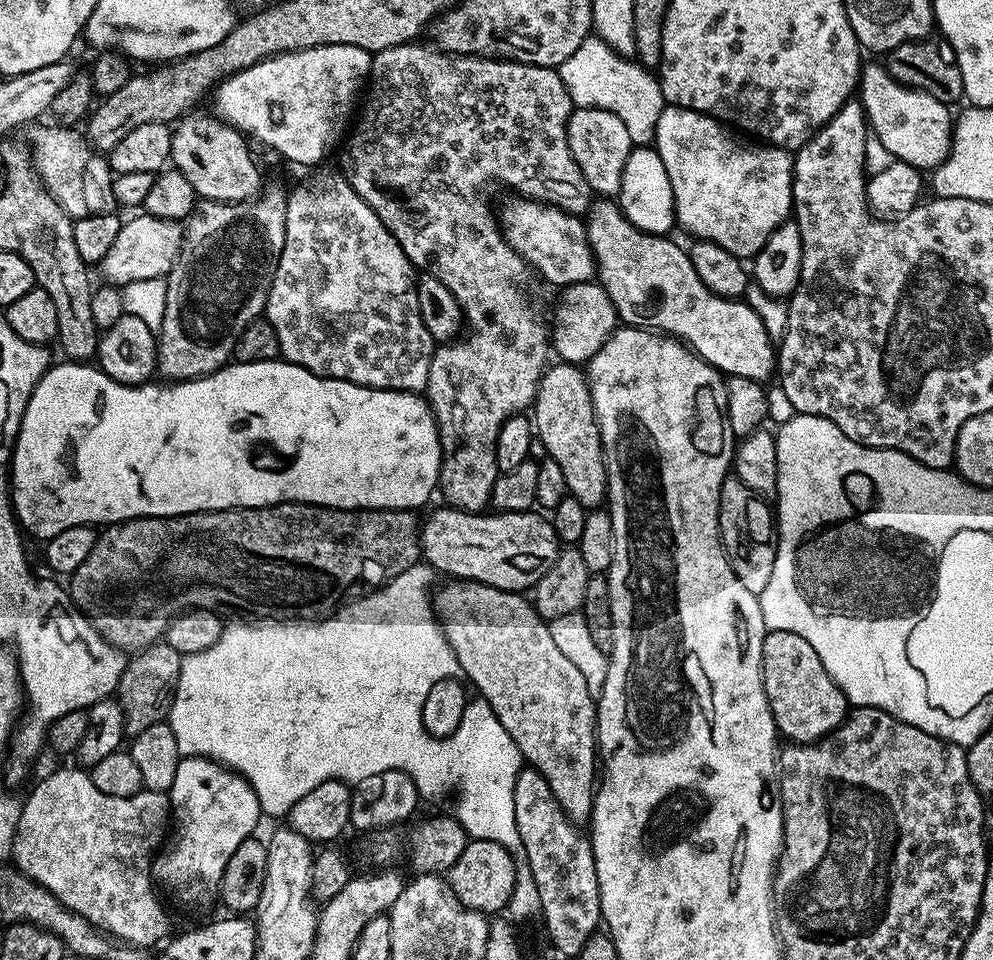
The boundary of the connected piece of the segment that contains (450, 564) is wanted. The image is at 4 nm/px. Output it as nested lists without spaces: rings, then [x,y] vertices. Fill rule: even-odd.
[[[440,506],[437,512],[423,517],[420,525],[420,551],[423,559],[437,573],[445,572],[445,577],[458,580],[470,580],[486,586],[494,586],[498,590],[507,592],[527,593],[536,587],[537,582],[554,566],[558,558],[562,543],[552,528],[551,519],[536,510],[527,512],[497,512],[489,511],[487,514],[463,512],[457,508]]]

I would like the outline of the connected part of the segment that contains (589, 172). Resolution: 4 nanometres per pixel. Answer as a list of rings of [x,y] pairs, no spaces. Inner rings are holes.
[[[575,107],[567,122],[567,141],[570,152],[593,193],[600,196],[617,195],[621,188],[626,158],[634,147],[623,121],[604,109]]]

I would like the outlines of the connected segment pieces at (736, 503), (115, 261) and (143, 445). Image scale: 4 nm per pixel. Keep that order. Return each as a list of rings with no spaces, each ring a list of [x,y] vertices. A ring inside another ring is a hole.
[[[735,478],[725,480],[720,491],[720,538],[724,541],[724,552],[738,582],[742,582],[742,586],[757,597],[762,590],[766,590],[766,582],[770,582],[776,557],[778,528],[774,523],[773,509],[771,512],[768,504],[765,497],[756,496],[754,490]]]
[[[136,215],[133,220],[125,219],[121,223],[114,246],[110,246],[106,258],[98,265],[98,271],[108,279],[105,281],[109,285],[123,286],[130,282],[142,282],[142,278],[167,277],[180,253],[184,230],[177,221]]]
[[[283,358],[268,361],[256,361],[249,364],[229,362],[216,372],[208,376],[200,376],[197,380],[181,380],[179,382],[149,382],[146,384],[120,384],[114,378],[110,378],[99,367],[88,362],[63,362],[57,366],[49,367],[44,377],[36,383],[32,397],[28,399],[28,405],[24,411],[24,417],[20,423],[20,432],[16,436],[16,442],[12,449],[10,461],[10,499],[16,513],[16,519],[25,533],[33,532],[36,536],[47,538],[54,534],[62,534],[67,528],[81,526],[111,526],[123,524],[125,520],[143,520],[145,516],[185,516],[191,512],[221,512],[223,508],[267,508],[269,504],[321,504],[327,508],[407,508],[420,510],[420,507],[431,498],[432,492],[437,491],[440,483],[440,435],[436,429],[436,417],[432,415],[431,407],[423,395],[415,392],[399,392],[389,388],[367,388],[354,382],[334,380],[330,376],[315,376],[310,370],[306,370],[297,364],[289,364]]]

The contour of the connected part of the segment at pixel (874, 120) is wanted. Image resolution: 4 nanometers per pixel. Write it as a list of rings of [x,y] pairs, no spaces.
[[[865,63],[860,69],[860,82],[858,85],[858,99],[864,107],[864,119],[868,121],[871,132],[879,138],[882,146],[890,150],[893,161],[901,164],[909,164],[921,170],[939,169],[940,165],[948,159],[952,151],[952,133],[954,131],[954,119],[950,113],[949,105],[938,102],[925,92],[918,92],[915,88],[907,88],[900,84],[890,73],[883,63]]]

